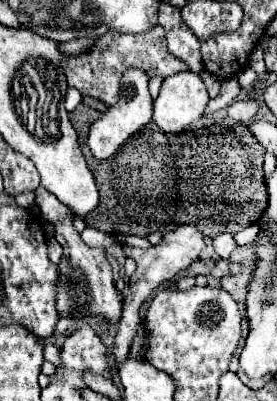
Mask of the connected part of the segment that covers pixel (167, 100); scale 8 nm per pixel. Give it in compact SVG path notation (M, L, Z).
M189 70L177 72L161 84L161 92L153 104L153 122L163 132L179 134L203 116L207 102L209 96L201 76Z

